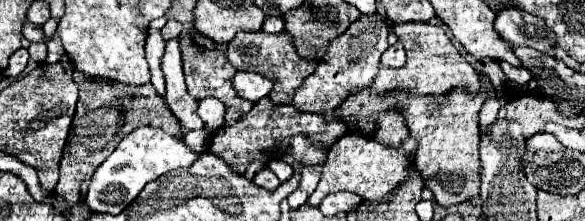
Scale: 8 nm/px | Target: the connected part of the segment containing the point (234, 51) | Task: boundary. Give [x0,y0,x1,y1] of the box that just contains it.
[225,30,317,104]

